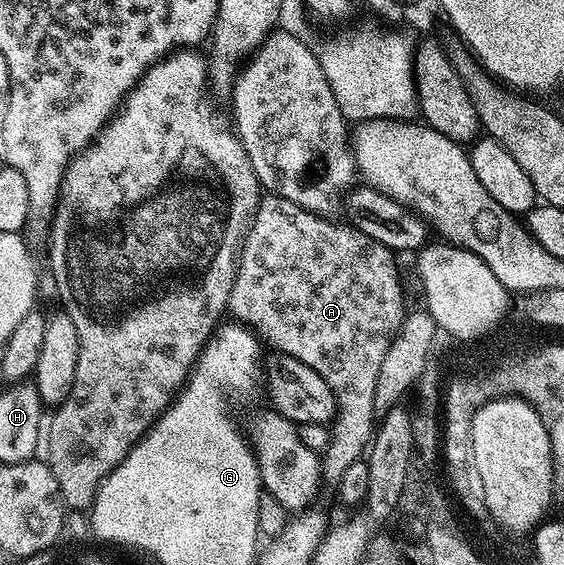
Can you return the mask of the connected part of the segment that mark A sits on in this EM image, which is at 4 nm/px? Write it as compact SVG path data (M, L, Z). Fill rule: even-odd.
M263 197L258 203L258 211L254 213L250 228L247 230L246 237L240 247L238 271L234 273L234 283L232 284L230 305L228 307L229 317L233 321L250 327L258 335L259 339L265 340L267 343L270 341L272 345L279 346L277 349L281 353L290 354L296 360L300 360L304 364L311 366L316 372L320 372L320 376L324 376L328 388L332 388L334 399L338 401L338 413L332 423L330 443L320 458L323 479L327 483L331 482L331 484L341 482L344 468L348 468L348 464L359 461L367 453L368 443L373 439L376 429L376 411L374 409L376 376L380 376L380 364L384 361L384 354L388 352L390 339L398 333L398 329L402 327L402 320L408 313L406 298L402 295L402 282L398 279L398 266L394 263L395 251L390 250L382 243L378 243L350 224L341 226L340 223L334 221L338 220L331 220L321 214L314 214L311 210L300 208L300 204L292 204L292 200L287 198Z

